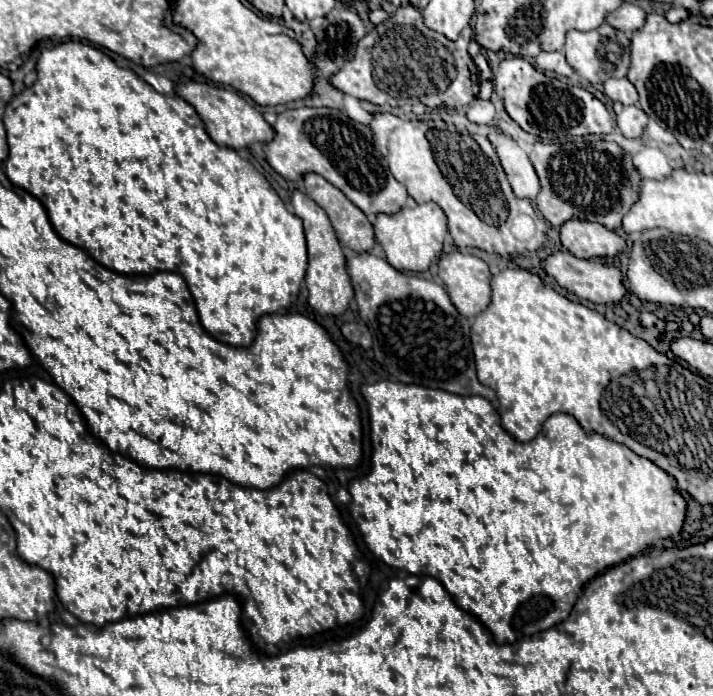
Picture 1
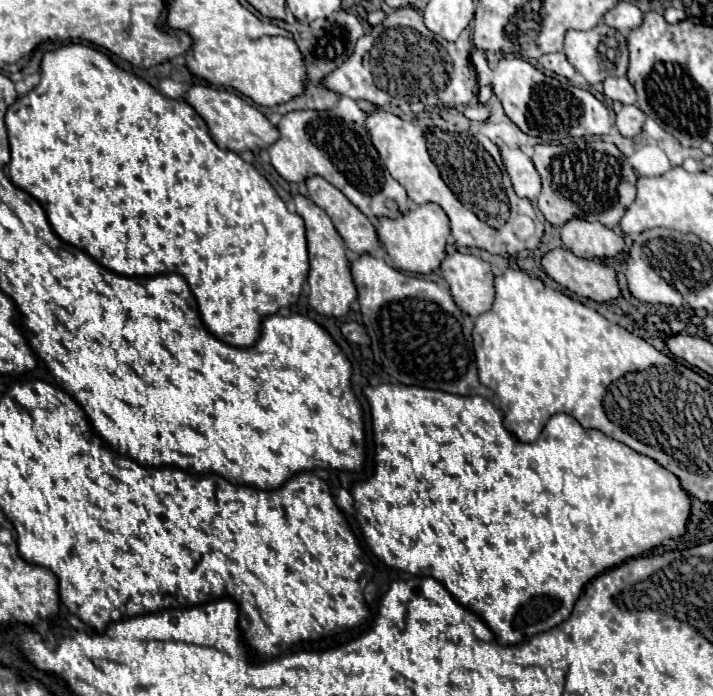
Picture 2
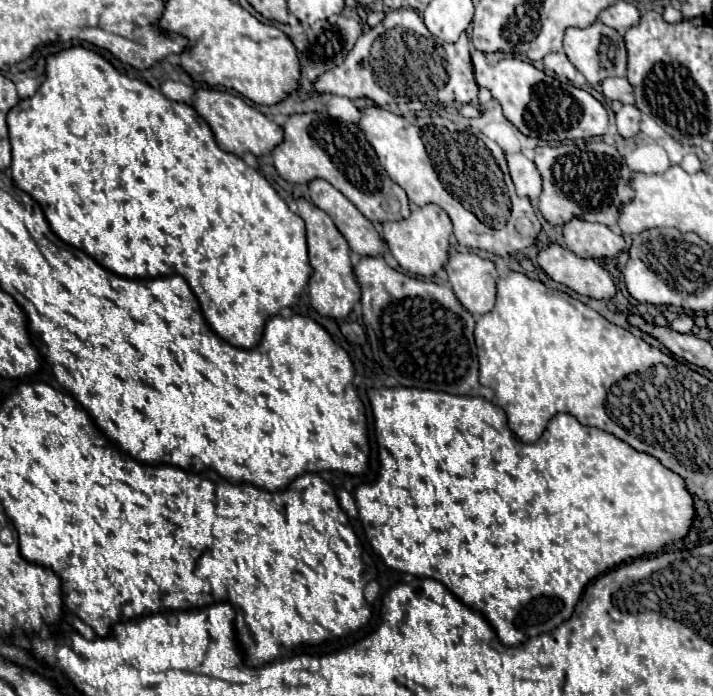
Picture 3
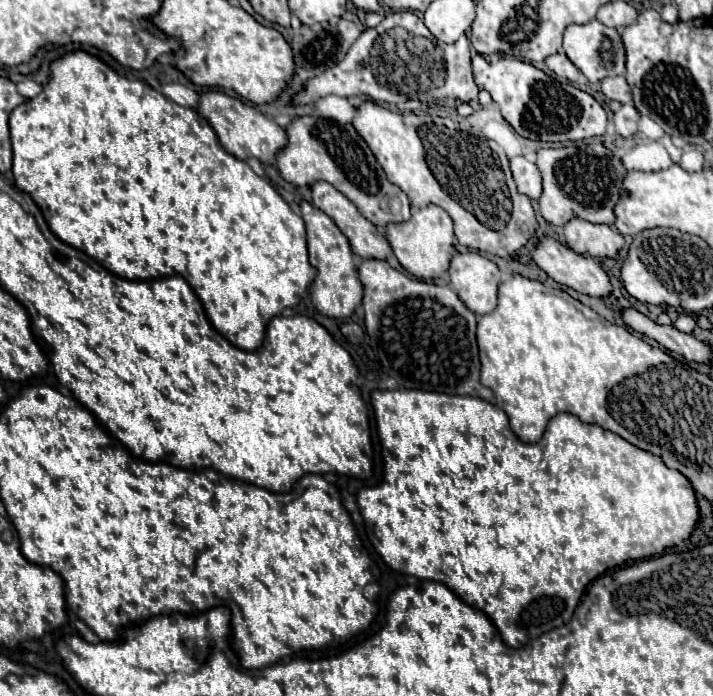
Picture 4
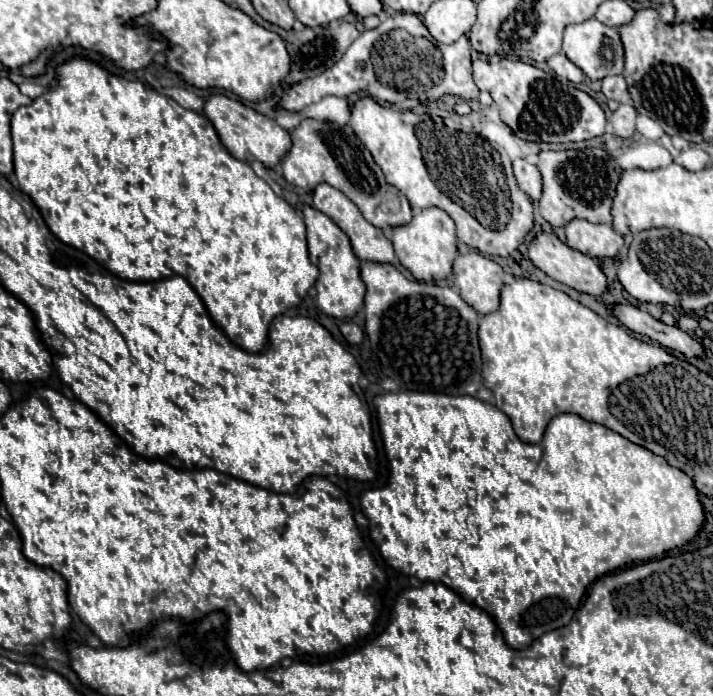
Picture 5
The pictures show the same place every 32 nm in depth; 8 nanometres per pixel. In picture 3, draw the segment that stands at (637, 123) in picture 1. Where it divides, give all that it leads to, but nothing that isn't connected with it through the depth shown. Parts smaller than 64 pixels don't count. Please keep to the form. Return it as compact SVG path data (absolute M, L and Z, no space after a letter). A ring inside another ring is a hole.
M628 104L622 106L622 110L616 114L616 128L624 138L632 138L640 132L640 120L642 120L642 112L636 106Z

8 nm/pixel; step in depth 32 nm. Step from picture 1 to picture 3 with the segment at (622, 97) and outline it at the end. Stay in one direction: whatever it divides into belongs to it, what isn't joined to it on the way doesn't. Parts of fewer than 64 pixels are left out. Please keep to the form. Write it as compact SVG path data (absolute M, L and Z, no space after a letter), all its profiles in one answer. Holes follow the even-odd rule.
M606 78L602 82L602 92L610 100L618 100L622 104L634 104L634 90L626 78Z

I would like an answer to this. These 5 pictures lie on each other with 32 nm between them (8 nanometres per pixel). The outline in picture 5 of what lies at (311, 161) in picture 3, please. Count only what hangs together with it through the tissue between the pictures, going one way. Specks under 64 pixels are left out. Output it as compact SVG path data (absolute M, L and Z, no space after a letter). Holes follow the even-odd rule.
M306 118L294 130L290 130L290 138L292 146L280 160L286 182L308 192L312 192L316 184L328 182L344 196L348 196L370 224L382 230L388 230L396 224L408 224L408 220L412 220L406 196L386 182L380 166L374 162L372 154L356 138L350 126L338 126L332 122Z

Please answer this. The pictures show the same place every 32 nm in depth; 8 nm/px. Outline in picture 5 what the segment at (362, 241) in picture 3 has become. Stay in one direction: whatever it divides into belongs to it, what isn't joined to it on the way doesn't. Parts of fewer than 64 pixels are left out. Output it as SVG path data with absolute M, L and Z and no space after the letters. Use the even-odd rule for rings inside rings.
M322 182L312 190L312 198L314 198L314 208L318 208L320 212L324 212L326 216L330 216L336 226L350 238L350 244L354 248L354 254L362 260L362 262L392 262L394 260L394 252L392 252L392 242L384 236L384 232L380 228L376 228L374 224L370 224L360 210L356 208L356 204L352 204L340 190L332 188L330 184Z

